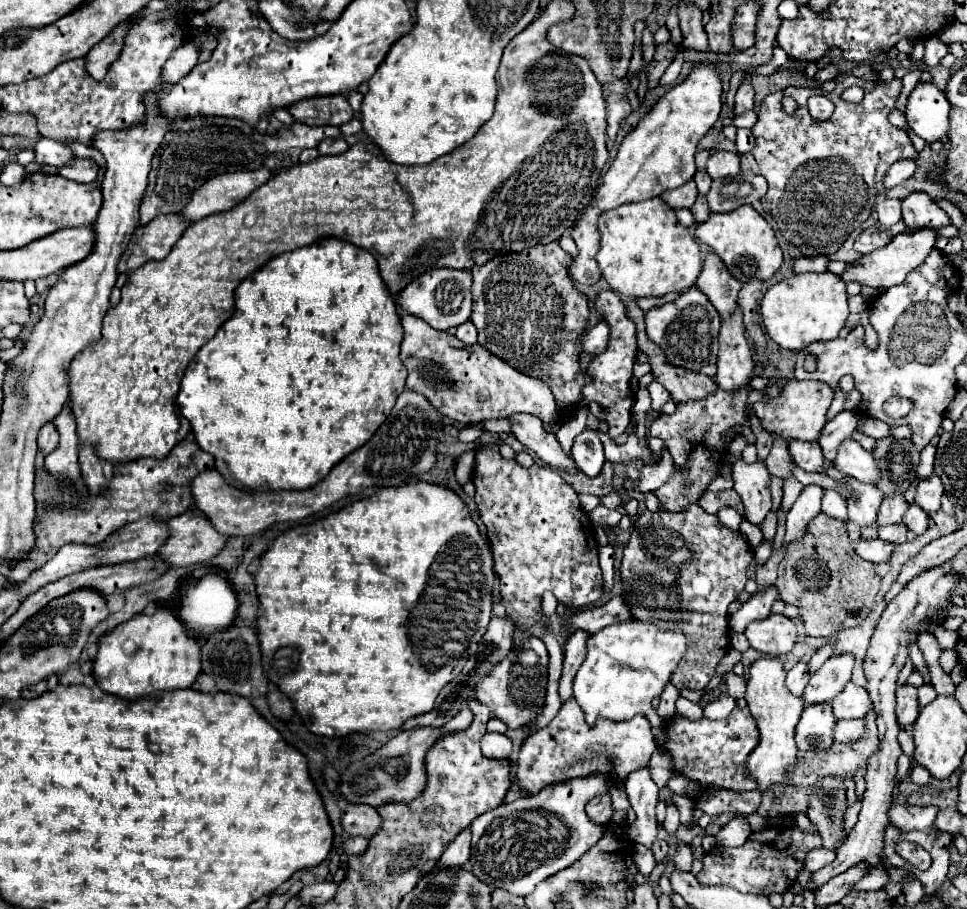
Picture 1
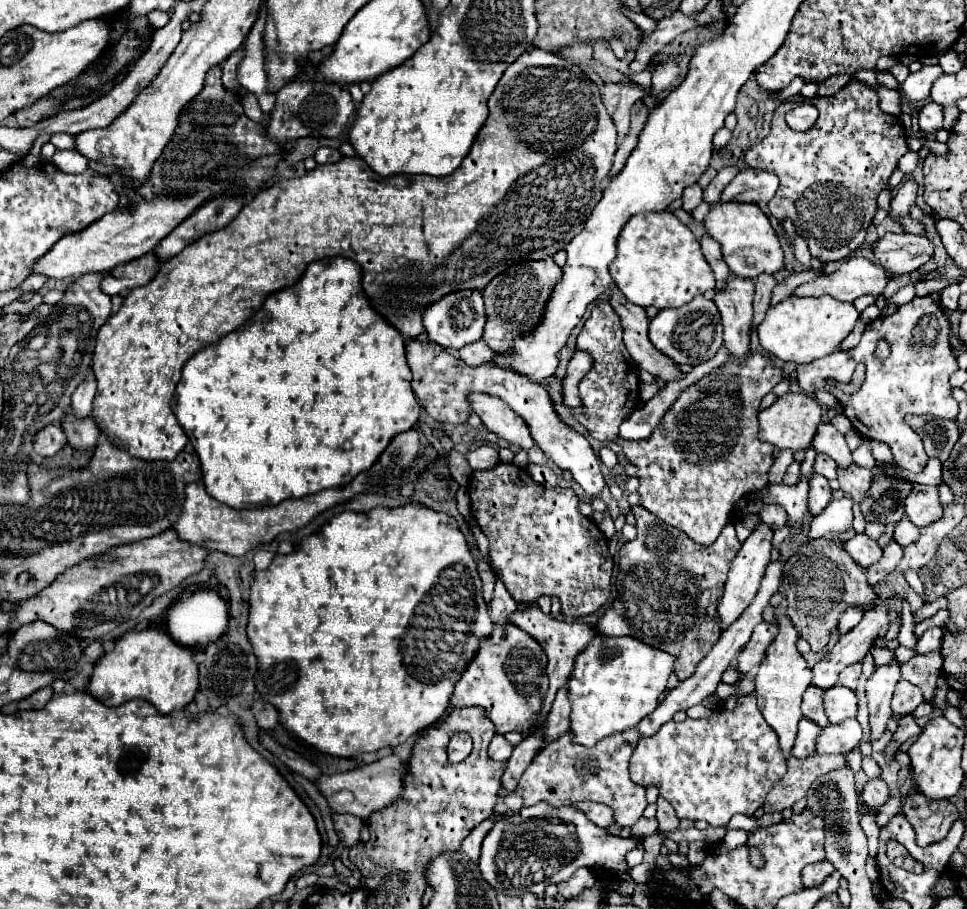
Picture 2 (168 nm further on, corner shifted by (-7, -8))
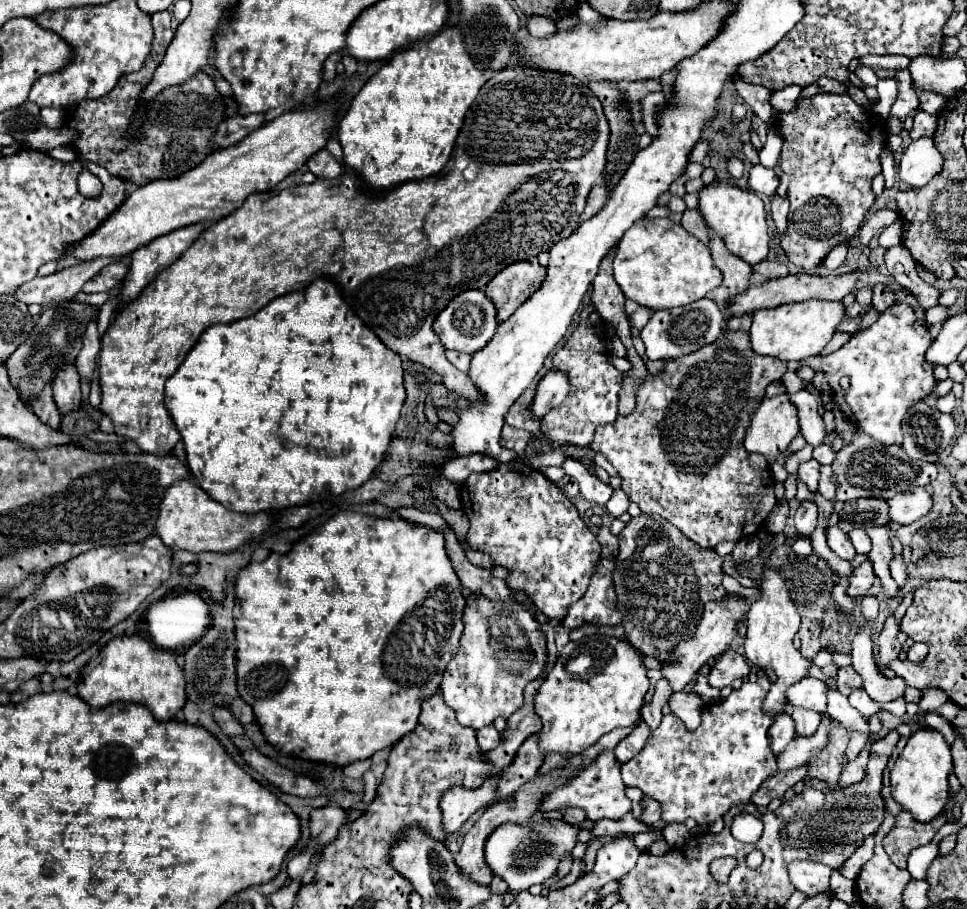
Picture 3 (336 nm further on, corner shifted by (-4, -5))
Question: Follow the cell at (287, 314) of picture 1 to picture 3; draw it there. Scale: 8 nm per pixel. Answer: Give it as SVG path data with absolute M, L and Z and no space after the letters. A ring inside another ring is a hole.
M318 277L304 291L288 293L282 295L280 299L274 299L250 319L212 325L198 339L196 347L188 353L184 363L178 367L176 375L168 379L166 409L172 413L174 425L182 435L188 469L194 475L196 483L210 495L210 499L238 513L260 513L270 509L298 507L360 487L364 481L372 477L376 467L382 463L396 421L400 419L402 403L406 399L406 389L402 383L402 375L404 375L402 359L400 355L384 347L384 343L380 343L380 339L376 339L376 335L372 335L372 331L364 327L364 323L350 311L350 307L340 297L342 297L340 289L334 283Z

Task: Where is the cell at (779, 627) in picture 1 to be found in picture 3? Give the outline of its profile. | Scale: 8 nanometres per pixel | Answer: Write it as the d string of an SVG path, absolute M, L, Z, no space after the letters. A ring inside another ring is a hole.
M728 649L724 651L722 657L714 663L710 675L708 675L708 685L714 689L722 689L726 685L732 685L738 679L744 679L750 675L750 665L744 657L738 657L736 651Z

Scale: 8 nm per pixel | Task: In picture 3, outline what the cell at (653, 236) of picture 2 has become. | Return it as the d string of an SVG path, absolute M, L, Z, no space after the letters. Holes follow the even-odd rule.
M638 219L624 233L614 257L614 279L628 299L652 311L690 305L722 283L710 249L672 219Z

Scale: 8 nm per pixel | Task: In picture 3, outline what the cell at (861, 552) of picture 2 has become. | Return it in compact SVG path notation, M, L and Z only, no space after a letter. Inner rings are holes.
M830 525L830 527L826 529L826 541L828 541L828 547L830 547L840 559L846 559L846 561L852 561L852 559L854 559L856 551L854 551L848 535L846 535L842 529Z

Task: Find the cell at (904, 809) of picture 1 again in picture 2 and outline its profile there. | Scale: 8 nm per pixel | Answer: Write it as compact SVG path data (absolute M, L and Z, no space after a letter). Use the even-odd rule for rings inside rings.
M873 780L873 782L867 782L863 792L861 792L863 800L873 808L873 810L881 810L881 806L887 802L889 798L889 788L883 780Z

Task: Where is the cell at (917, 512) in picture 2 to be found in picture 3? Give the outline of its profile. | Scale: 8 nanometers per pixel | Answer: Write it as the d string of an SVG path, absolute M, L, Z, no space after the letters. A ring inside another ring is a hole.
M916 487L912 493L900 493L888 499L888 515L896 525L910 525L924 517L932 507L932 497L924 487Z

